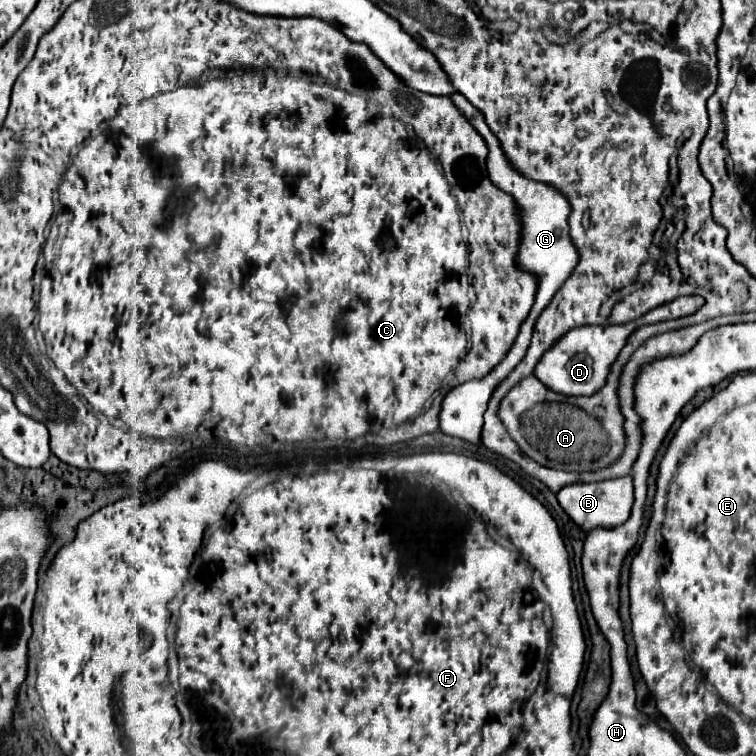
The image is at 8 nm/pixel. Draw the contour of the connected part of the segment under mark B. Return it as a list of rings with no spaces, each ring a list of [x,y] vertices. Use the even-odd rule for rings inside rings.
[[[630,475],[600,481],[600,483],[572,483],[558,491],[560,507],[584,531],[592,531],[596,527],[622,525],[630,517],[632,501],[634,501],[634,493],[632,493],[632,477]]]

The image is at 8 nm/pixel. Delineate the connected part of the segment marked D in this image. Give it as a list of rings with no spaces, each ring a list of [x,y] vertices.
[[[678,297],[670,303],[664,303],[656,307],[654,311],[624,323],[624,325],[588,325],[588,327],[576,327],[570,329],[556,341],[540,359],[540,363],[534,369],[534,375],[552,391],[562,395],[592,395],[596,389],[600,389],[606,381],[606,375],[610,371],[610,363],[618,357],[618,351],[624,347],[628,335],[636,331],[642,325],[660,323],[668,319],[678,319],[696,313],[704,305],[704,297]]]

